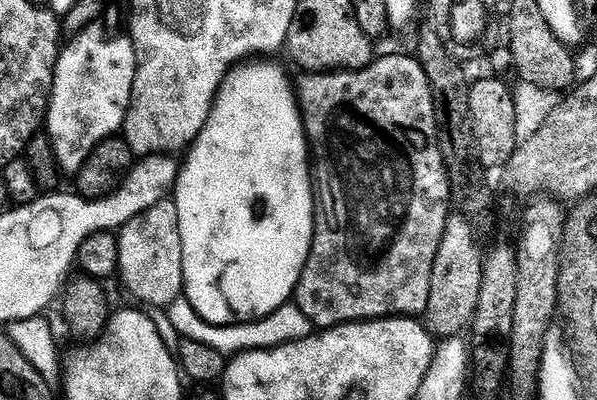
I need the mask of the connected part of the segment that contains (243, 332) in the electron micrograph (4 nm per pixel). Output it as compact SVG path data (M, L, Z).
M184 296L171 303L167 307L170 324L188 341L198 345L207 346L214 351L231 356L239 352L253 351L257 348L280 347L284 343L292 343L295 340L304 340L312 335L315 326L302 313L300 307L294 303L285 304L279 310L259 320L246 321L233 325L213 325L199 318L196 311Z

